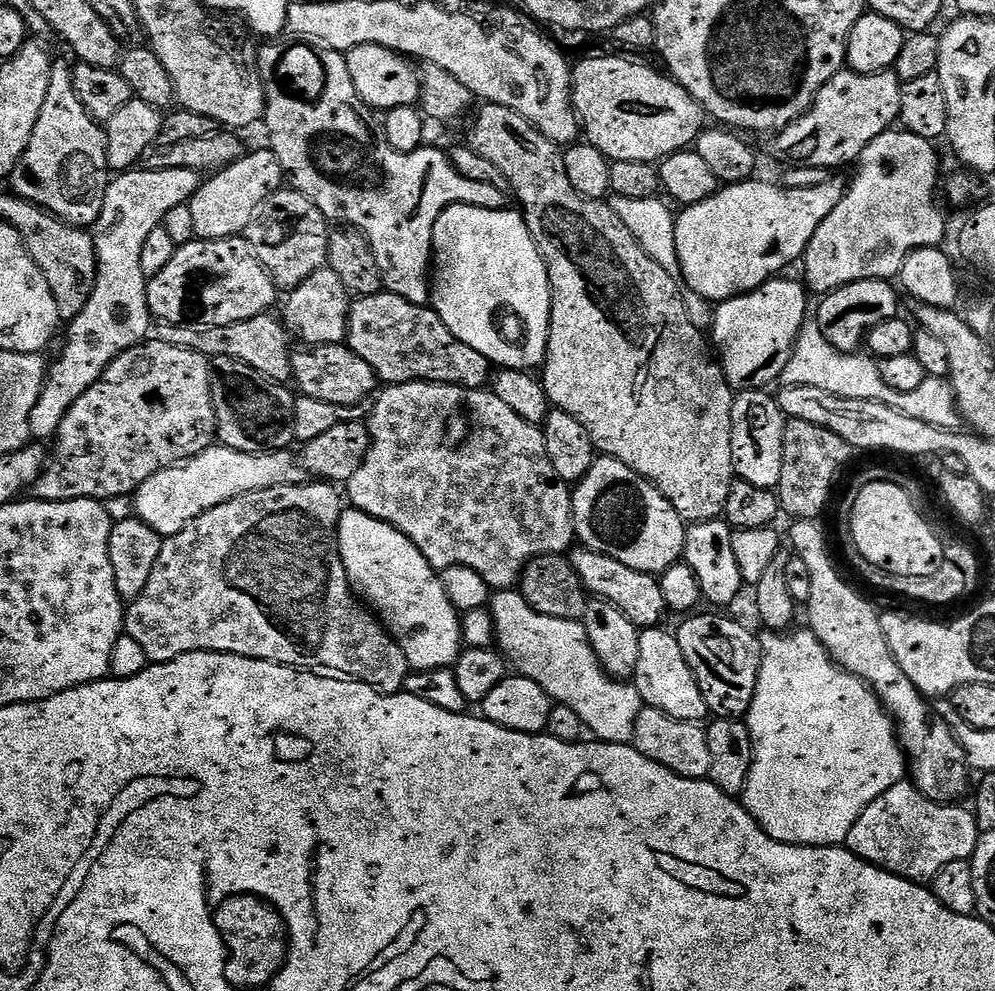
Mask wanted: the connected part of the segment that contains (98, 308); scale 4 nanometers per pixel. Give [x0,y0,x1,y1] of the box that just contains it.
[30,168,202,441]

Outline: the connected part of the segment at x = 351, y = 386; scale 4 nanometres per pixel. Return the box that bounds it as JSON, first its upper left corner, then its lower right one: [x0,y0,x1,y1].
[292,343,378,410]

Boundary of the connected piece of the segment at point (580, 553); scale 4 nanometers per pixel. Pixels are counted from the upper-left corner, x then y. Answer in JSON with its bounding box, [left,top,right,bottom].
[570,546,669,630]

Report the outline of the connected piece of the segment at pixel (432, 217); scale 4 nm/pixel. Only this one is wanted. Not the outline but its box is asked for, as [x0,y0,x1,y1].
[256,40,506,305]

